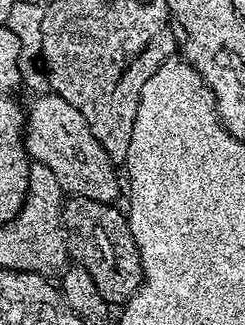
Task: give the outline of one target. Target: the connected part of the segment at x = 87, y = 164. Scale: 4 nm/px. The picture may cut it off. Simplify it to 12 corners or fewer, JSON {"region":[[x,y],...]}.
{"region":[[45,92],[26,153],[67,195],[117,203],[116,164],[88,120]]}

